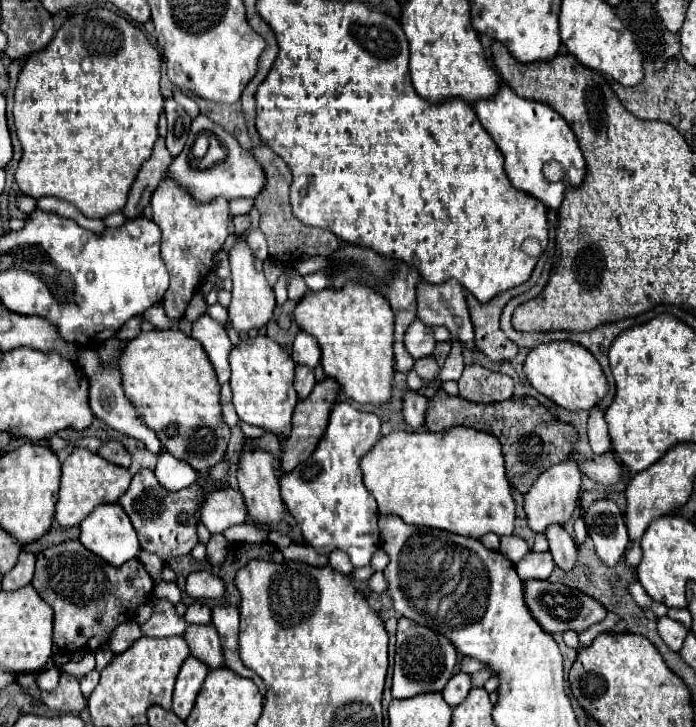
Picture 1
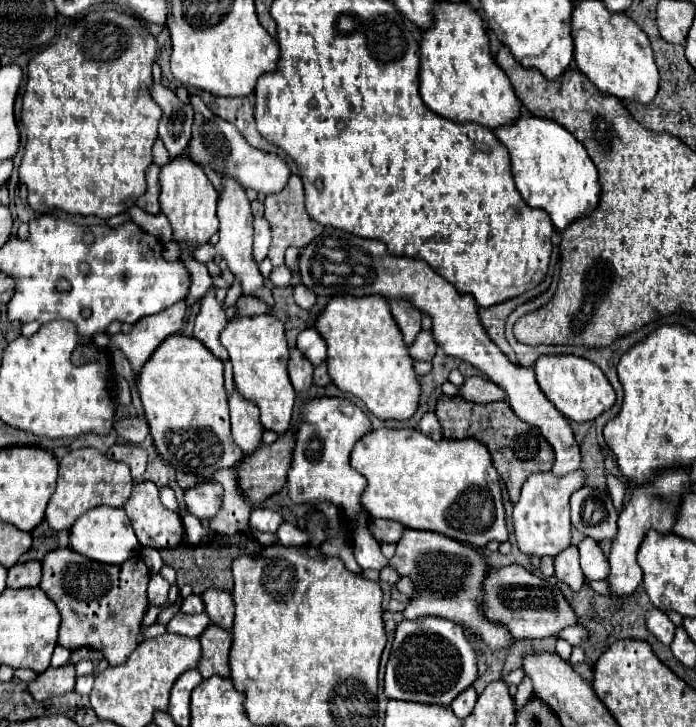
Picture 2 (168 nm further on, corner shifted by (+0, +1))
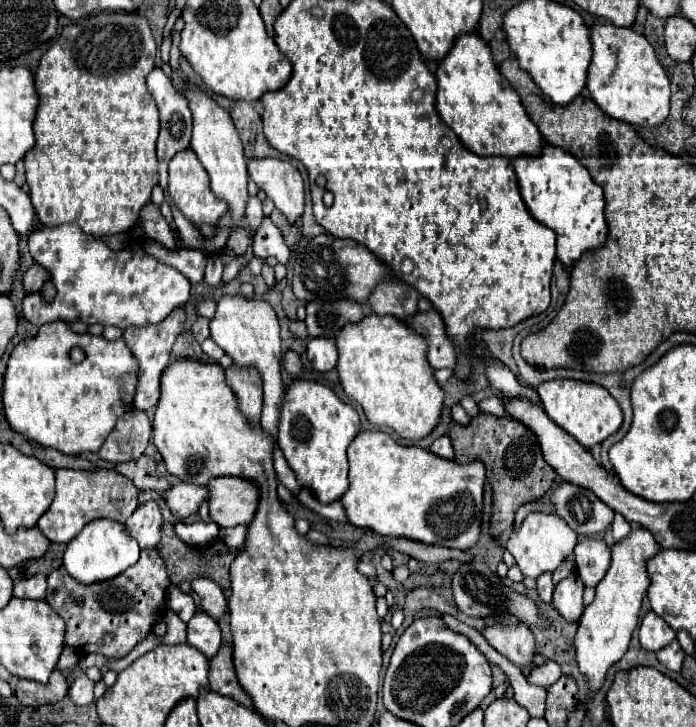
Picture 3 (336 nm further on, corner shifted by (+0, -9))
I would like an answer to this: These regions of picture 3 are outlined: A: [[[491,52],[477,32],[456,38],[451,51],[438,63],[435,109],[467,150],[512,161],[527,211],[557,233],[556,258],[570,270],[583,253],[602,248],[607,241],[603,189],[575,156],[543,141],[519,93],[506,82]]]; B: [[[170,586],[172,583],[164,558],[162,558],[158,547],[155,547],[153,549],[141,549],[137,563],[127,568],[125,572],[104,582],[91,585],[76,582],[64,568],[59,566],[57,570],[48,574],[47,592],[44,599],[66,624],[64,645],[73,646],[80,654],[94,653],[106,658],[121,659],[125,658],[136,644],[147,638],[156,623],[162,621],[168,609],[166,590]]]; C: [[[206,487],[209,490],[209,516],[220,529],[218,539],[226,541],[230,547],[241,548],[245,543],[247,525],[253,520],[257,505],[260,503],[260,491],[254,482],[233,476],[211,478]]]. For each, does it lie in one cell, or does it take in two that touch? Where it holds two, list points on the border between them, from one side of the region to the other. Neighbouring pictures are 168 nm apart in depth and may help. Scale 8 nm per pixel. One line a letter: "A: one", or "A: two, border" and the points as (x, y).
A: two, border (545, 143), (539, 154), (514, 157), (511, 160)
B: one
C: two, border (246, 525), (240, 524), (219, 528)

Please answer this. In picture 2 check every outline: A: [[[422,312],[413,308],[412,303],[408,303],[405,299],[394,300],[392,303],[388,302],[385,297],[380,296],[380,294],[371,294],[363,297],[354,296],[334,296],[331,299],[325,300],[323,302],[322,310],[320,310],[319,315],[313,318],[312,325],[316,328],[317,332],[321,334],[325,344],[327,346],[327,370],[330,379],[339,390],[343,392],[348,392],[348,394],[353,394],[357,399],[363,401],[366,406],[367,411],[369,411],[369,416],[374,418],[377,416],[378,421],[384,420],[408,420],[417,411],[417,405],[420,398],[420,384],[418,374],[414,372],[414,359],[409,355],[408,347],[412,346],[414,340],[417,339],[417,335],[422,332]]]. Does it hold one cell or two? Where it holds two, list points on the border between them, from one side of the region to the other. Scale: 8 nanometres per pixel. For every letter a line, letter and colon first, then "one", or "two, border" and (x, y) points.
A: two, border (390, 303), (391, 315), (402, 333), (402, 340), (408, 346)

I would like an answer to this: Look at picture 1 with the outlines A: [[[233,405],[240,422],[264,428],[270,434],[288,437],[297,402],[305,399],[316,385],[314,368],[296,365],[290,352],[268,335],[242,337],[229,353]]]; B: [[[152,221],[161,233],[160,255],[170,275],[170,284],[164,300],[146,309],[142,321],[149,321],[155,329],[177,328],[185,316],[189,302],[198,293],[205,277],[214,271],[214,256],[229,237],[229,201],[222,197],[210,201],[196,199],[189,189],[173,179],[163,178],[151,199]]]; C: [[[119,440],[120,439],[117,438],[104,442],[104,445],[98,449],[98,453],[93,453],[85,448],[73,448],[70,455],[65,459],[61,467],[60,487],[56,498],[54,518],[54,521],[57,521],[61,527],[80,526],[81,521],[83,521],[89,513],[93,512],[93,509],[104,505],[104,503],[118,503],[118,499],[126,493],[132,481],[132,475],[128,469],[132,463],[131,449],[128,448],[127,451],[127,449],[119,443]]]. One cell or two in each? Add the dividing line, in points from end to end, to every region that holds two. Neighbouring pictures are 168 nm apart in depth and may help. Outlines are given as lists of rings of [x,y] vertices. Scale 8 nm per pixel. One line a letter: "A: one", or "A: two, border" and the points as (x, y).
A: two, border (296, 365), (294, 367), (293, 387), (300, 399)
B: two, border (162, 301), (164, 312), (170, 318), (177, 318), (179, 320)
C: two, border (97, 453), (105, 459), (127, 468)

